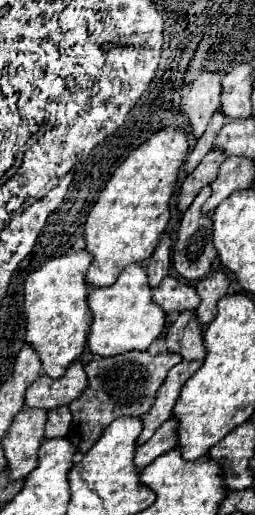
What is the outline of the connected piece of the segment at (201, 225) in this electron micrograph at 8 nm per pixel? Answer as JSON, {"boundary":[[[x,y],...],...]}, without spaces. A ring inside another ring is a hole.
{"boundary":[[[205,186],[197,198],[193,200],[193,204],[189,206],[189,210],[183,214],[181,222],[179,222],[179,230],[177,230],[177,242],[173,246],[173,268],[177,270],[177,274],[185,280],[201,280],[209,274],[213,260],[217,258],[217,252],[213,248],[213,222],[209,216],[201,214],[201,206],[203,202],[211,196],[211,188]]]}

